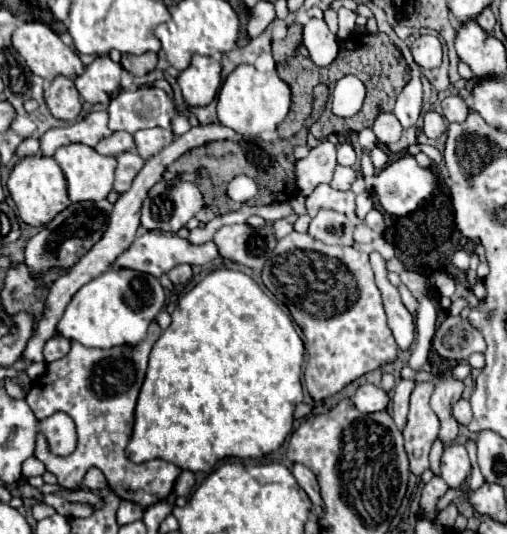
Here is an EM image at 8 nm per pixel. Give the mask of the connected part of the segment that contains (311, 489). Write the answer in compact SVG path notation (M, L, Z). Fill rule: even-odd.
M294 464L292 468L292 474L294 478L298 480L300 488L310 496L312 504L314 504L314 514L316 516L322 516L322 498L320 498L320 492L318 492L318 482L316 482L316 476L312 474L310 468L306 468L304 464Z

